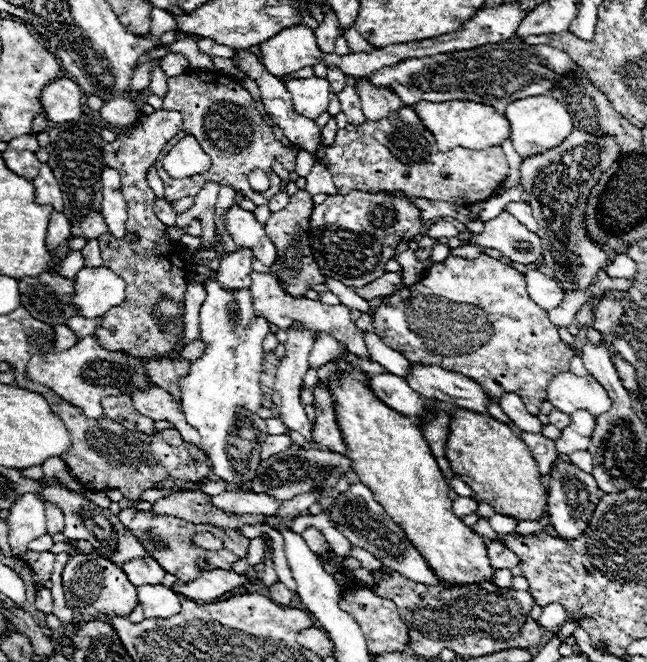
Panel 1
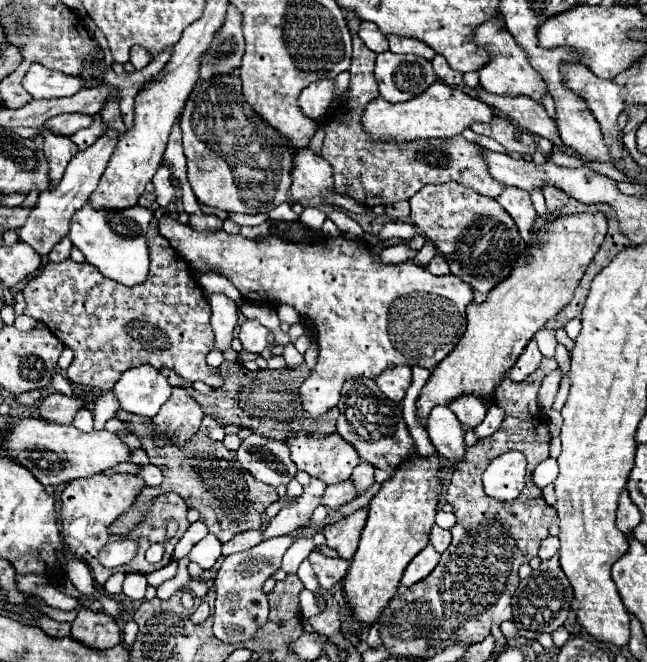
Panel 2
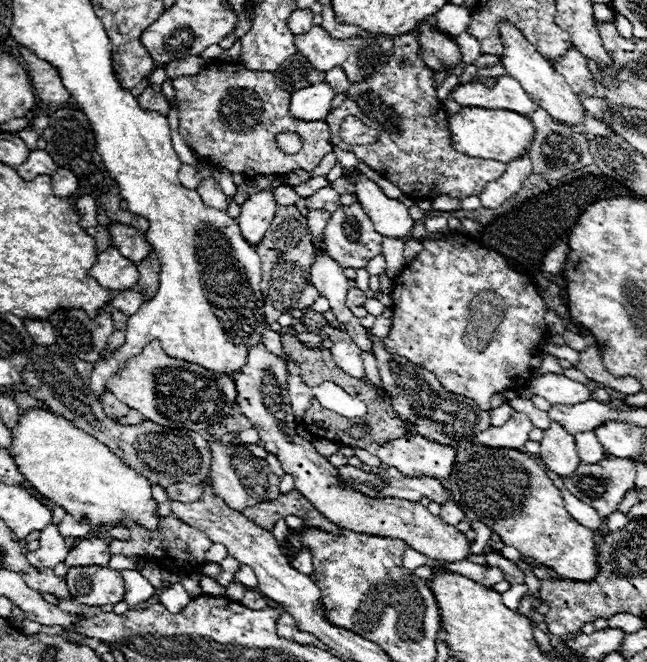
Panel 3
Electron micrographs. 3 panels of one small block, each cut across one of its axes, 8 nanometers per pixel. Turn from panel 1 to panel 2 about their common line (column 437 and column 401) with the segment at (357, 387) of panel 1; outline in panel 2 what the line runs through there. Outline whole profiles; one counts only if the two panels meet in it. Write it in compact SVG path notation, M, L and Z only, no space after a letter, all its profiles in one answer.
M410 456L394 470L390 480L382 484L380 492L368 504L368 520L344 580L344 596L350 606L354 606L354 614L362 618L366 628L380 618L386 602L394 598L394 590L400 586L398 578L402 578L406 562L410 562L410 558L428 544L428 534L434 526L442 490L442 482L438 480L440 462L440 456Z

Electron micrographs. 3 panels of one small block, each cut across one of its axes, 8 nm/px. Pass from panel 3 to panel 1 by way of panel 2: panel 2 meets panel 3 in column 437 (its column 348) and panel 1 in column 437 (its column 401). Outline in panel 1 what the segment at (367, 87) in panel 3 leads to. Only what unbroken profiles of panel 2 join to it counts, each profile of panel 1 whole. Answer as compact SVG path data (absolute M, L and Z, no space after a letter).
M408 104L380 122L366 120L360 126L346 124L346 128L340 128L334 144L326 148L326 162L334 186L342 196L352 190L402 190L406 196L454 202L460 206L486 200L510 174L510 166L500 146L486 150L454 148L440 152L434 134Z

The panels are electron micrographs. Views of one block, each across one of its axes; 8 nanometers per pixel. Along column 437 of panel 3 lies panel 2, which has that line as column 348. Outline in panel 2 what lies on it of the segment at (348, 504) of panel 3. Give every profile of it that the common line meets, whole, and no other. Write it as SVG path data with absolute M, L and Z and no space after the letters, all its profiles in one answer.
M360 508L352 516L346 516L346 518L334 522L332 526L326 526L322 534L326 536L328 548L334 548L344 560L352 560L354 550L358 548L358 538L362 534L362 526L366 524L366 514L368 514L368 510Z

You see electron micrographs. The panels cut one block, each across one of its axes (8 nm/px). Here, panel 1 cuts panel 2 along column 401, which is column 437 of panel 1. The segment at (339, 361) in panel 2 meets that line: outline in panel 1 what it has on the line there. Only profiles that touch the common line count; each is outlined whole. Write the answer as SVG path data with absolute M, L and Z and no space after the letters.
M480 254L476 260L448 256L432 264L424 276L406 290L394 292L374 310L374 332L386 346L398 350L406 360L418 364L438 364L450 372L458 372L482 386L490 400L498 400L514 392L534 416L546 400L550 378L568 370L574 352L560 340L558 328L550 322L548 312L530 300L526 292L526 278L512 266Z

